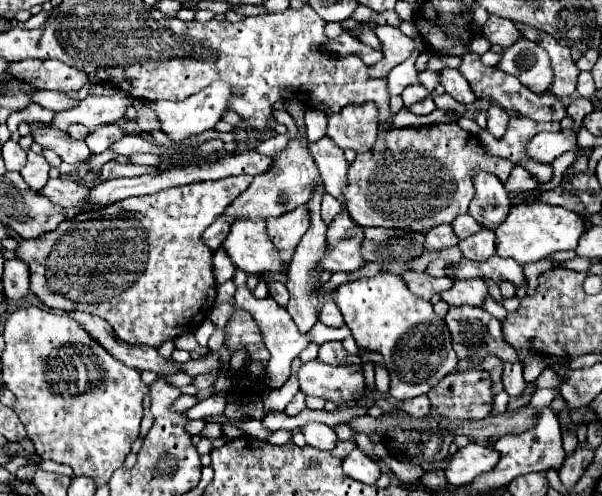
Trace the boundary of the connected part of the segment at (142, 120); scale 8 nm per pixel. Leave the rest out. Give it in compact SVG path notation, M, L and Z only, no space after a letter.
M142 102L136 106L136 118L138 126L144 130L144 132L150 132L152 128L160 128L160 124L156 122L156 114L152 114L152 108L148 102Z

